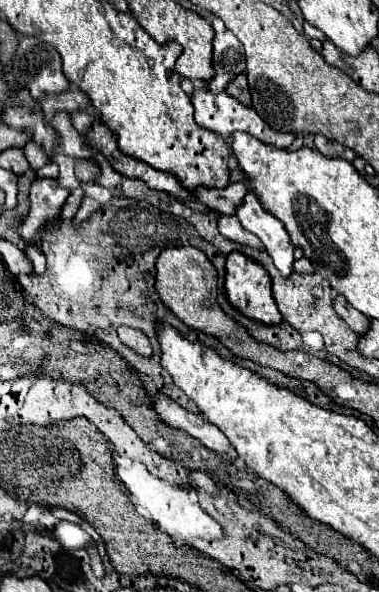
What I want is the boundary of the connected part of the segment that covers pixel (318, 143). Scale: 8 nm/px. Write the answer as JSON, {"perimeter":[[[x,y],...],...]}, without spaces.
{"perimeter":[[[315,135],[315,147],[317,147],[325,157],[339,157],[339,159],[345,159],[345,161],[353,161],[353,157],[355,157],[345,145],[339,145],[337,141],[325,139],[323,135]]]}

